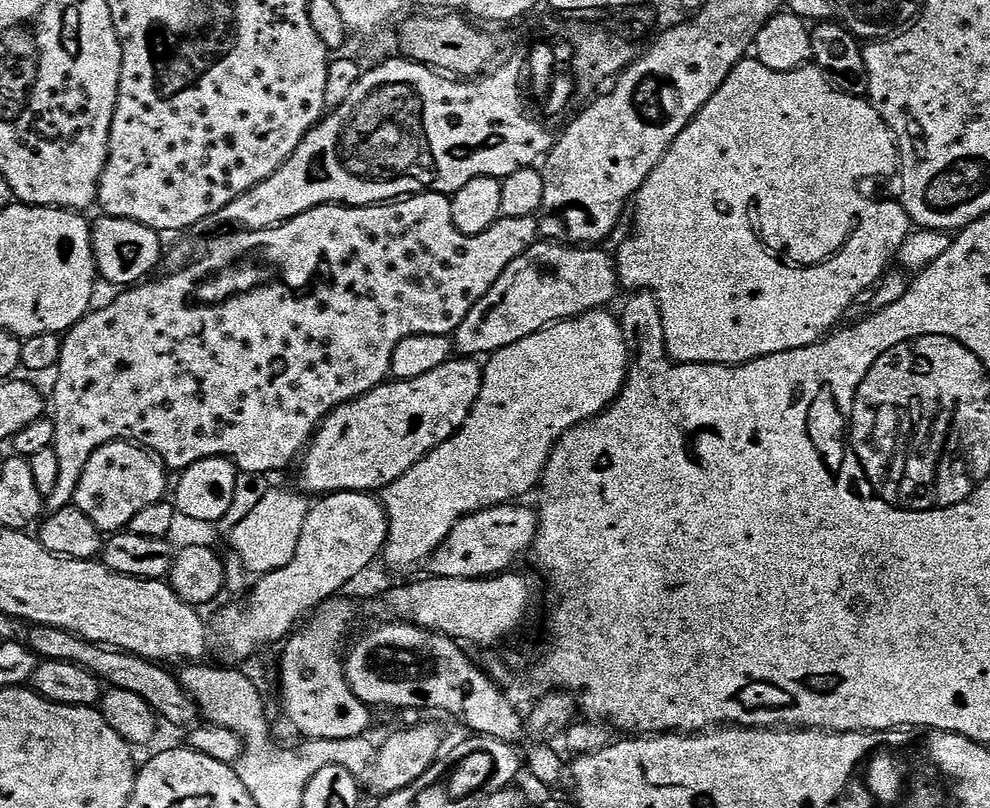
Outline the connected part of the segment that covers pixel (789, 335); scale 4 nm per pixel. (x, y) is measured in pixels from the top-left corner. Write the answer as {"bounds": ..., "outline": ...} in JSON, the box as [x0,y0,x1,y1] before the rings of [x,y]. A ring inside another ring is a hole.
{"bounds":[614,58,910,366],"outline":[[[745,58],[741,60],[740,65],[729,74],[726,78],[726,82],[722,82],[722,86],[716,91],[714,98],[710,98],[710,102],[706,102],[706,106],[702,106],[702,110],[690,121],[686,126],[686,130],[682,130],[682,134],[678,134],[676,141],[669,146],[668,153],[662,158],[662,162],[658,162],[658,166],[652,171],[650,178],[646,178],[646,182],[641,186],[639,192],[636,193],[634,197],[634,208],[636,204],[636,225],[632,228],[632,237],[630,237],[617,252],[614,252],[614,261],[616,272],[619,276],[619,283],[623,285],[625,289],[626,287],[632,288],[628,290],[647,290],[652,293],[652,296],[658,302],[660,313],[662,314],[664,347],[667,348],[669,357],[678,364],[727,364],[729,366],[735,366],[737,364],[747,364],[749,360],[757,360],[758,358],[769,356],[770,354],[778,354],[786,350],[810,346],[811,344],[817,343],[817,341],[821,339],[822,334],[835,329],[837,325],[841,323],[839,320],[843,318],[844,311],[846,311],[848,307],[853,307],[853,305],[856,304],[856,299],[860,293],[877,287],[878,284],[876,283],[883,278],[884,271],[888,268],[888,263],[890,263],[891,260],[893,263],[893,261],[897,259],[900,247],[904,245],[904,240],[908,237],[910,231],[910,221],[903,204],[897,202],[895,199],[892,199],[893,201],[860,200],[859,194],[852,192],[856,188],[854,181],[848,180],[845,184],[839,184],[836,179],[839,178],[840,172],[895,173],[897,168],[898,153],[896,150],[896,140],[892,137],[892,132],[886,126],[884,119],[878,114],[878,110],[867,99],[851,96],[845,92],[839,92],[835,83],[816,66],[796,68],[793,72],[779,72],[778,70],[770,70],[766,66],[762,66],[759,60],[755,58]],[[835,200],[841,200],[841,204],[836,205]],[[828,236],[836,236],[836,240],[840,244],[828,244]]]}

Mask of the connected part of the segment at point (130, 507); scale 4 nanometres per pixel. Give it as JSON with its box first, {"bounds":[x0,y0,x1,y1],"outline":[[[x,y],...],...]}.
{"bounds":[74,444,170,534],"outline":[[[104,444],[89,458],[82,470],[74,507],[82,510],[82,514],[86,514],[86,518],[90,518],[90,522],[94,522],[101,533],[115,534],[127,529],[134,514],[146,510],[146,506],[154,506],[154,502],[169,495],[170,480],[168,484],[167,475],[169,473],[159,459],[139,444]]]}

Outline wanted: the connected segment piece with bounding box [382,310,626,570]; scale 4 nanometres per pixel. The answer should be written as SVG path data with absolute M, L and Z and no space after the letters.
M590 311L568 320L560 320L530 334L529 337L522 338L521 341L514 342L513 345L499 349L487 357L486 363L483 365L482 390L478 394L464 425L457 430L456 435L439 444L434 451L426 454L414 466L410 466L410 470L406 470L406 474L402 474L402 478L395 480L389 488L383 489L382 503L384 513L388 515L388 532L387 542L382 549L382 560L385 560L392 569L404 570L416 565L420 559L423 561L437 544L441 544L448 537L452 527L463 516L469 516L471 512L493 508L499 504L519 501L521 499L519 496L526 495L531 488L533 491L539 485L540 478L544 474L544 465L548 463L552 447L560 441L561 436L565 432L569 432L575 424L583 424L584 421L592 419L593 416L599 416L615 400L626 379L626 345L624 334L620 330L619 319L613 313L611 316L608 312L610 311Z

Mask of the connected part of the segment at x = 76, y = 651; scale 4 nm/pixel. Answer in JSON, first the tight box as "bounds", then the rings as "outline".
{"bounds":[30,626,198,730],"outline":[[[36,626],[31,629],[32,640],[30,647],[37,657],[46,660],[65,660],[74,662],[107,685],[108,688],[121,688],[130,690],[130,694],[138,694],[156,713],[168,724],[176,728],[188,730],[197,723],[198,709],[196,703],[190,698],[190,694],[180,685],[179,677],[174,673],[167,672],[163,663],[155,660],[147,660],[136,656],[132,652],[122,652],[119,648],[110,648],[106,644],[95,644],[89,640],[82,640],[72,632],[61,628],[46,628]]]}

